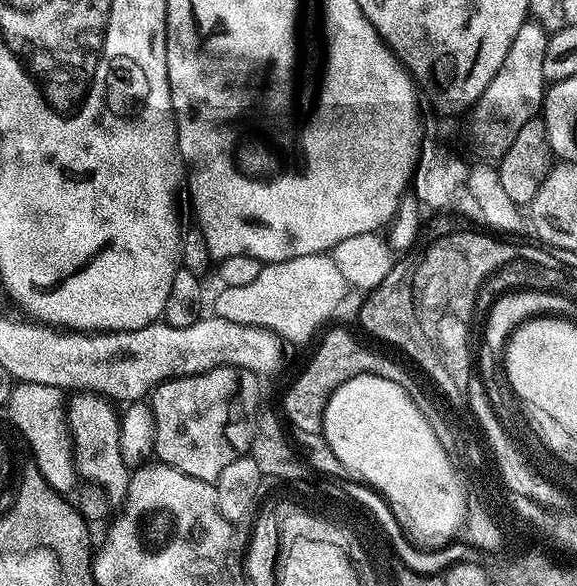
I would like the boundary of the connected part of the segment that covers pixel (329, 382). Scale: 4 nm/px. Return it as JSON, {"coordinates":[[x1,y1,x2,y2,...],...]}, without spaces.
{"coordinates":[[331,330,327,335,325,334,318,339,319,347,316,348,315,355,308,360,307,367,292,380,291,387,283,398,283,406,281,402,281,410,286,421,292,427,295,425,300,435,320,433,323,429,325,408,333,392,337,392,341,384,362,374,372,374,381,376,385,380,393,380,393,384,397,384,408,394,418,395,419,386,415,383,414,376,405,367,398,366,393,359,386,358,385,355,378,354,367,346,362,346,347,330]]}

